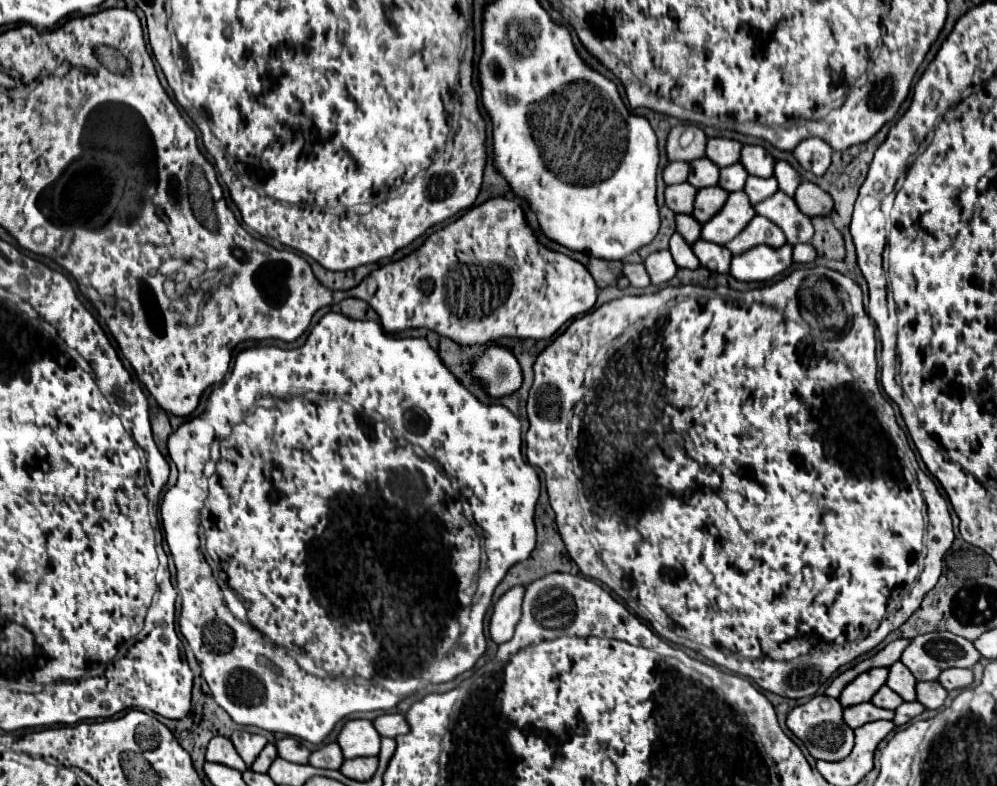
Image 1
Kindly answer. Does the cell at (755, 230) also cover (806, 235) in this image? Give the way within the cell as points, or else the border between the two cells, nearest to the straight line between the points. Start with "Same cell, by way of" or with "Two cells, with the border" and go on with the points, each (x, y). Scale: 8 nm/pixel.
Two cells, with the border (757, 214), (767, 217), (770, 221), (773, 221), (773, 224), (778, 225), (781, 232), (784, 232), (787, 242)

